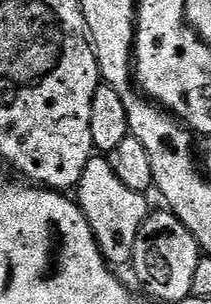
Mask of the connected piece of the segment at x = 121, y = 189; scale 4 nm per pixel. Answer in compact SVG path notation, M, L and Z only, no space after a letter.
M92 155L91 161L79 179L77 203L85 214L93 234L97 238L97 246L101 254L112 266L130 265L133 250L137 246L137 234L149 215L148 197L137 190L129 190L129 186L121 183L121 178L113 174L113 166L107 161L106 155Z

